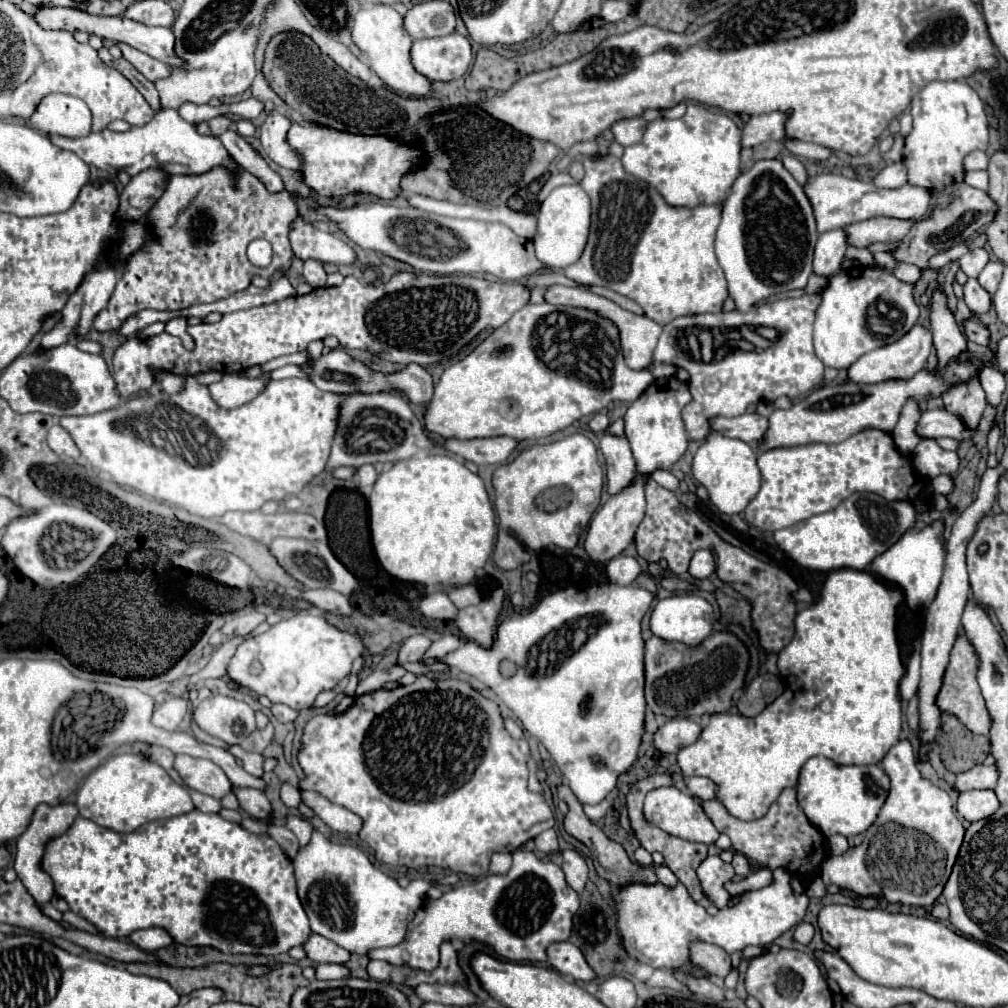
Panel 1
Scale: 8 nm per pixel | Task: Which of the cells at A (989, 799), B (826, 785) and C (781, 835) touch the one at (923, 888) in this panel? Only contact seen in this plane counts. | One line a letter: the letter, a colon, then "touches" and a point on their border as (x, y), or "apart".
A: touches (957, 814)
B: touches (886, 796)
C: touches (819, 871)

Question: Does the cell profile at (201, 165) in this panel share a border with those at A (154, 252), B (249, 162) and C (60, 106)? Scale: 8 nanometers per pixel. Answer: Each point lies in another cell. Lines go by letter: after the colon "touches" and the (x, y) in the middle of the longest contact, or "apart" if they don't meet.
A: touches (209, 171)
B: touches (229, 153)
C: touches (71, 137)

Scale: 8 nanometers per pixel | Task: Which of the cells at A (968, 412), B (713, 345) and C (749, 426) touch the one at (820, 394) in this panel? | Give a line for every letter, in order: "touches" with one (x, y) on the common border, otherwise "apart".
A: touches (957, 382)
B: touches (809, 393)
C: touches (766, 429)

